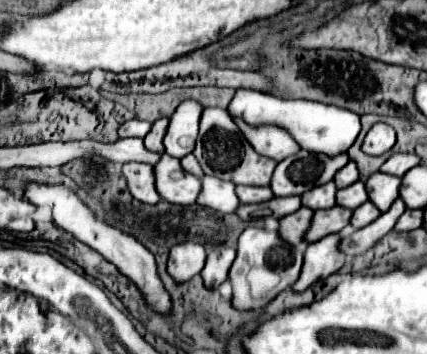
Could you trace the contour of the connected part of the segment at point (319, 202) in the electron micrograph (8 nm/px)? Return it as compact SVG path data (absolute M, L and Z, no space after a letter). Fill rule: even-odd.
M327 182L323 186L317 186L317 188L309 190L309 192L305 192L301 196L301 204L307 206L307 208L311 208L311 210L333 208L333 204L335 204L335 192L337 192L335 184Z

